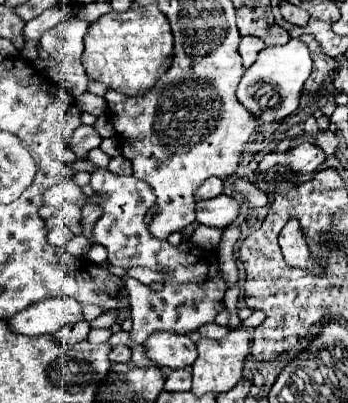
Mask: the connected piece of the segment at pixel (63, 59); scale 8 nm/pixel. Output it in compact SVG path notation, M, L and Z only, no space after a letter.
M69 17L65 21L61 21L59 25L55 25L53 29L47 31L47 37L41 37L41 45L45 51L49 51L49 55L57 61L59 65L60 76L63 77L62 87L69 89L73 97L79 97L87 91L87 83L89 83L89 77L81 65L81 53L83 53L83 37L89 29L89 23L85 19L79 19L79 17Z

